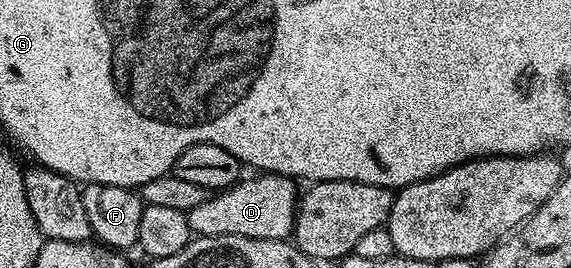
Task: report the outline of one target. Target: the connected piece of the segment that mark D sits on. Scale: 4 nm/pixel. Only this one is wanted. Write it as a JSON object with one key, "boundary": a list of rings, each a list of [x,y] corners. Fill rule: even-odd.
{"boundary":[[[263,173],[250,175],[247,179],[239,179],[229,189],[215,192],[200,207],[192,207],[192,211],[186,214],[190,224],[191,234],[200,237],[215,237],[216,235],[244,235],[252,239],[272,239],[273,241],[285,241],[293,234],[294,217],[298,213],[300,189],[297,189],[295,178],[282,177],[278,173]]]}

